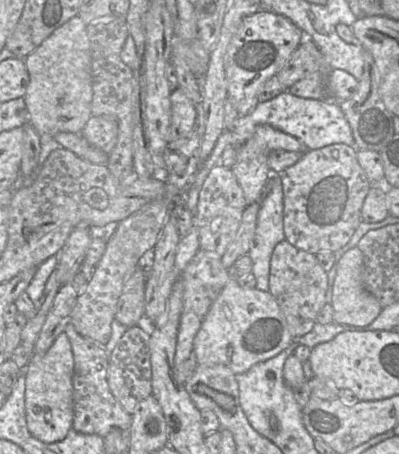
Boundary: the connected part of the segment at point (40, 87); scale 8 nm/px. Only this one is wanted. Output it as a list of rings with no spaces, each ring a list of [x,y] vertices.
[[[75,16],[58,27],[31,54],[24,58],[29,74],[29,84],[24,102],[29,112],[28,123],[39,135],[55,136],[59,132],[80,133],[91,118],[93,98],[91,52],[86,25],[79,16]]]

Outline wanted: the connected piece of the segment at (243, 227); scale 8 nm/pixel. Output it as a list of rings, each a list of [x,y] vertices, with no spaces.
[[[261,201],[246,206],[239,229],[225,253],[221,256],[225,268],[229,269],[240,256],[248,255],[255,235],[260,207]]]

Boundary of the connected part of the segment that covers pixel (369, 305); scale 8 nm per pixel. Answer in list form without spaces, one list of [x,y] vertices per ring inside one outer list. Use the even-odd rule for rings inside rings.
[[[358,247],[338,262],[332,289],[333,320],[340,324],[366,326],[382,311],[379,301],[363,285],[364,256]]]

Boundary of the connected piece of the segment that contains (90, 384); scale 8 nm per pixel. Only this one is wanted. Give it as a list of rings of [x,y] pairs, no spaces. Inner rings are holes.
[[[71,322],[65,327],[64,333],[70,341],[74,358],[72,429],[79,433],[96,434],[103,438],[112,429],[129,429],[131,415],[122,408],[109,389],[107,381],[109,357],[105,346],[80,335]]]

